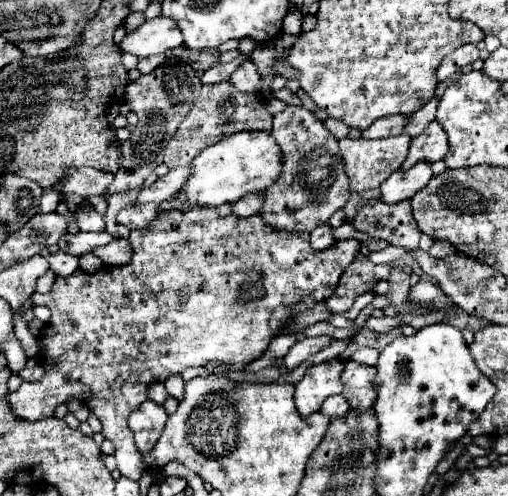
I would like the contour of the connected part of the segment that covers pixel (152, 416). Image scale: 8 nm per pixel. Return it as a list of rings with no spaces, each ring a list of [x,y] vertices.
[[[152,400],[142,402],[138,410],[134,410],[128,418],[128,426],[134,434],[134,442],[140,452],[148,452],[154,444],[156,438],[162,434],[164,424],[166,424],[166,410],[162,404],[156,404]]]

